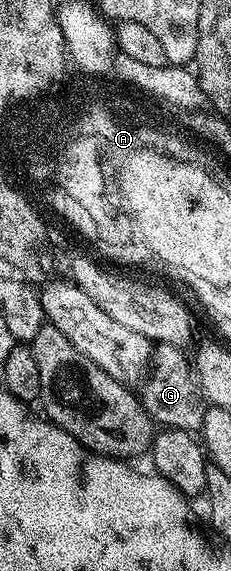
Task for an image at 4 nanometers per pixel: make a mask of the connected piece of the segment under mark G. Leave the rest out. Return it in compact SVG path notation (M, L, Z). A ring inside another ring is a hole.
M156 344L149 362L149 372L142 382L141 400L143 409L151 416L156 426L169 429L185 429L188 431L202 430L205 411L208 406L199 391L189 357L177 345Z

